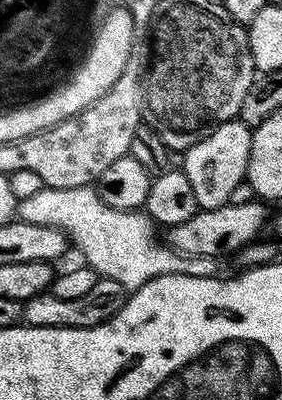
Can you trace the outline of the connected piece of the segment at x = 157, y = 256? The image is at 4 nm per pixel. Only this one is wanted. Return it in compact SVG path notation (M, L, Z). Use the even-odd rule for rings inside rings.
M94 187L86 188L45 188L37 190L37 194L18 201L18 219L25 222L33 222L33 226L53 226L67 235L68 241L84 256L86 267L92 268L99 273L104 280L121 282L128 290L134 290L145 286L145 282L153 282L153 278L162 276L219 276L220 261L216 258L201 258L200 256L183 256L175 252L162 239L155 237L156 225L142 211L122 212L113 210L101 202L101 198L94 190Z

